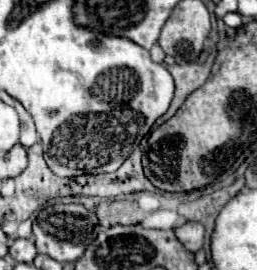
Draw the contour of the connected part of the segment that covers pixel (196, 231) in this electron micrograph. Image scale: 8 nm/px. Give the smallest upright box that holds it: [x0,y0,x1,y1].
[175,222,205,252]

